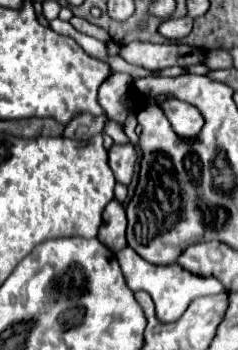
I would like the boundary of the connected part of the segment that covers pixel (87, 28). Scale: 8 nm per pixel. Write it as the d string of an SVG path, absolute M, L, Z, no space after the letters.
M73 16L69 22L73 24L75 30L79 30L79 32L83 32L83 34L87 34L87 36L93 36L93 38L97 38L97 40L101 40L101 42L107 42L107 40L109 40L109 34L107 34L105 30L97 28L95 24L91 24L91 22L87 22L87 20L81 20L81 18Z

